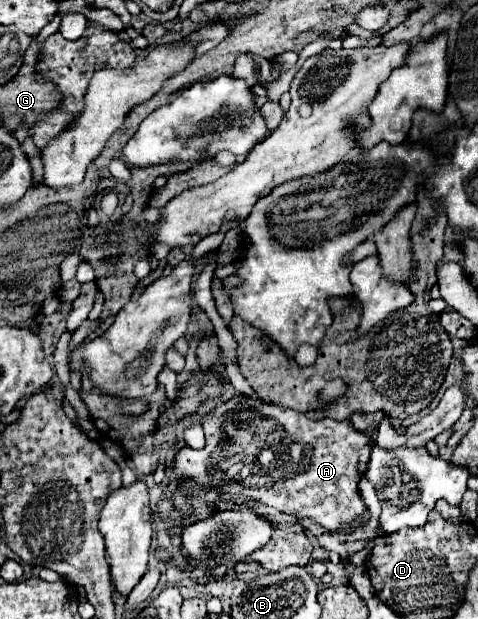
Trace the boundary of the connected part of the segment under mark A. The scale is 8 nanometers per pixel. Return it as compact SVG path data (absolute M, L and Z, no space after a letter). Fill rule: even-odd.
M238 395L238 397L234 397L234 399L226 401L226 403L220 403L218 409L204 419L204 433L206 433L206 447L204 447L204 449L196 451L196 449L186 447L186 449L182 449L182 451L178 453L176 463L174 463L174 471L172 471L174 481L168 485L168 491L178 489L178 487L182 485L182 477L186 477L186 479L192 481L192 483L202 483L202 485L206 485L206 487L212 487L212 489L220 491L220 493L226 495L226 497L230 495L230 499L244 497L244 499L252 499L252 501L258 501L258 503L266 503L266 505L276 507L278 511L284 511L284 513L290 513L290 515L310 517L310 519L314 519L318 525L326 527L328 531L340 529L342 523L350 523L352 519L364 515L364 511L366 511L364 501L360 499L360 493L358 493L358 481L362 479L362 475L364 475L364 471L366 471L368 455L370 455L370 449L372 449L374 441L368 437L368 433L356 431L356 429L350 425L350 421L334 421L334 419L328 419L328 417L316 421L316 419L308 419L308 417L302 415L302 413L296 413L296 411L290 411L290 409L282 409L282 407L278 407L278 405L264 403L264 401L260 401L260 399L252 399L252 397L242 397L242 395Z

